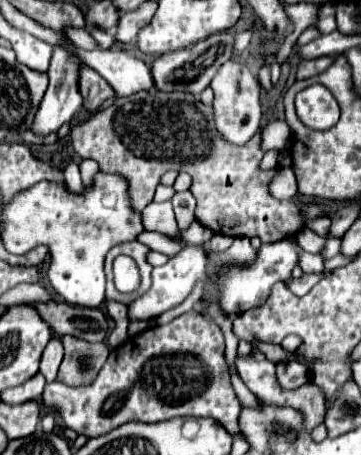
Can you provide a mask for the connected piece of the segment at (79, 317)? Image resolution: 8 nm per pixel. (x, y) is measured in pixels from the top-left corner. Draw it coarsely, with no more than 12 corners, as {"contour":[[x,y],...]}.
{"contour":[[65,301],[27,303],[57,337],[103,341],[101,309]]}

